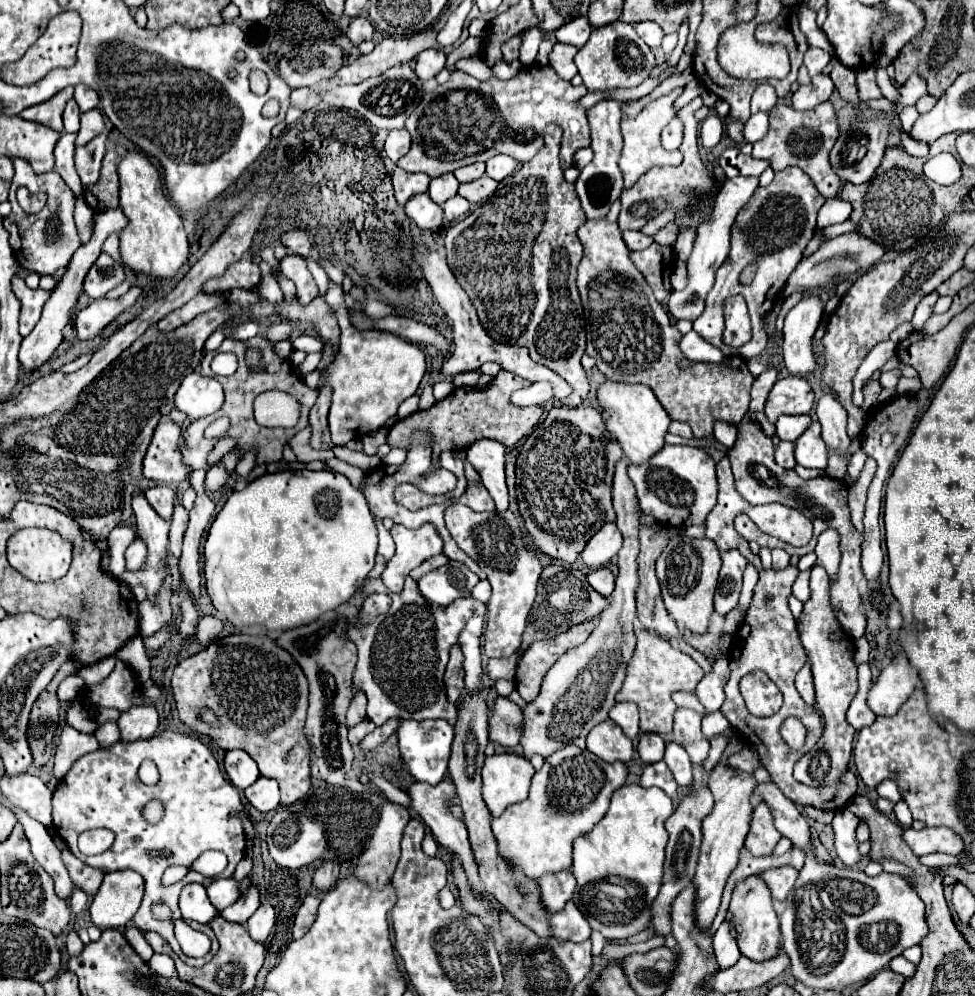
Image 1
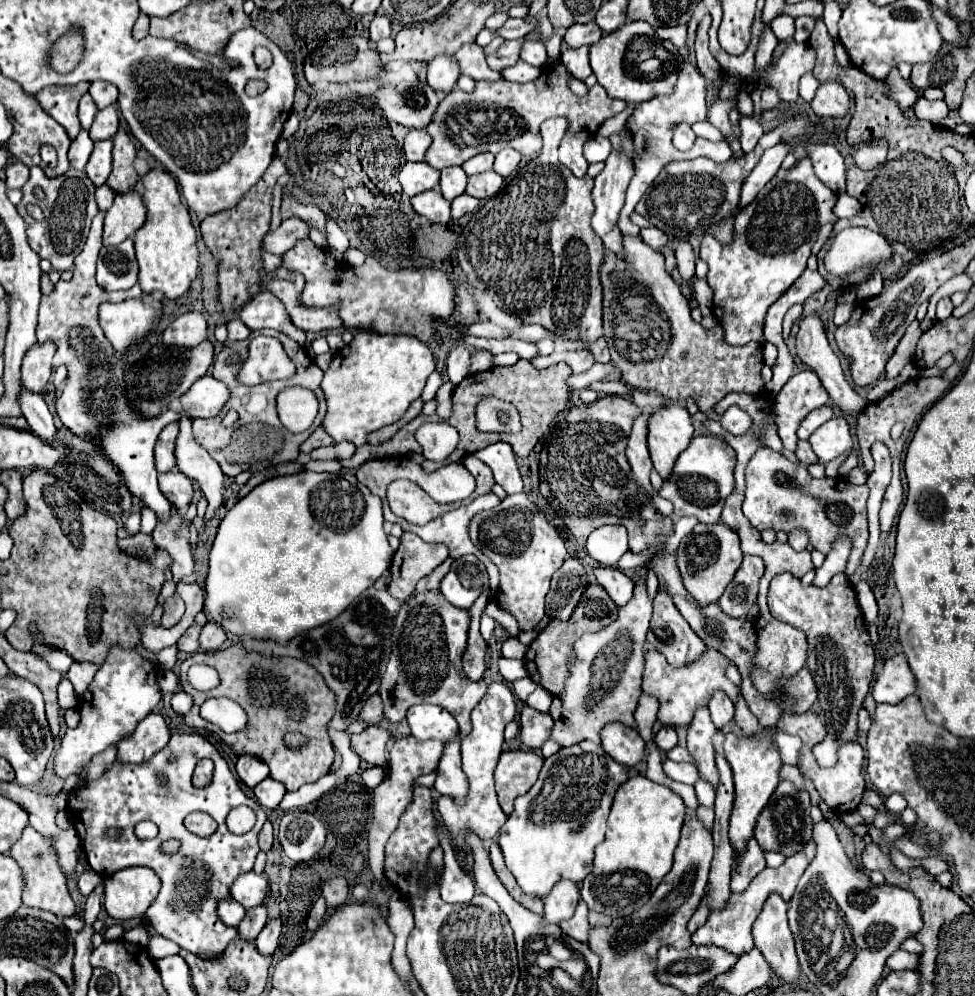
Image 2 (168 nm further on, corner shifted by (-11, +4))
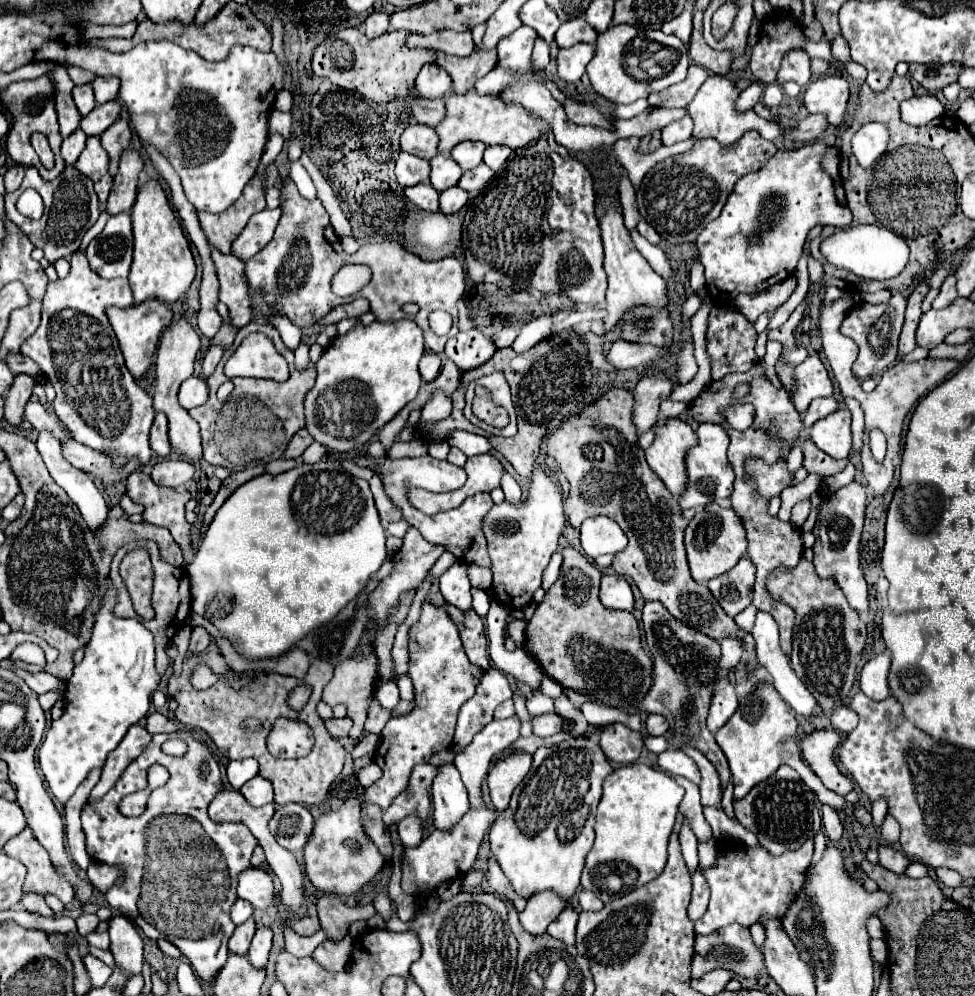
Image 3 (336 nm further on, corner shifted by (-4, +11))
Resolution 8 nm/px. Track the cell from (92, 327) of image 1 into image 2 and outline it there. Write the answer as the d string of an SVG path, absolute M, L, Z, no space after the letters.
M143 293L143 297L121 303L101 303L99 325L113 349L125 353L153 331L159 313L161 303L153 295Z

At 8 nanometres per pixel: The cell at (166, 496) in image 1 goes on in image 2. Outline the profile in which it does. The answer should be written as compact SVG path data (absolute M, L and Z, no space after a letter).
M181 471L159 475L159 489L167 497L169 503L173 503L177 509L183 509L193 499L193 485L187 475Z

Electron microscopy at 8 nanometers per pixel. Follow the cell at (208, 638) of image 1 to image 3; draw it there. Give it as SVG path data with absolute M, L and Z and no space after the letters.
M198 626L192 630L192 636L190 636L190 646L188 646L188 652L190 654L202 654L210 644L210 634L206 632L206 628Z

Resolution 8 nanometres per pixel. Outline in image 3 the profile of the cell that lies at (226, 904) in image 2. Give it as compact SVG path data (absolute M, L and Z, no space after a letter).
M236 900L234 908L230 912L234 924L244 924L252 914L254 914L254 906L250 902L246 902L246 900Z

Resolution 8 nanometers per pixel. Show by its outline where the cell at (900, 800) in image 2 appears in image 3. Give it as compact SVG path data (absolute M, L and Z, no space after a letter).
M876 800L874 804L872 804L872 824L876 826L876 828L880 828L882 826L882 822L884 822L884 818L886 818L886 800Z

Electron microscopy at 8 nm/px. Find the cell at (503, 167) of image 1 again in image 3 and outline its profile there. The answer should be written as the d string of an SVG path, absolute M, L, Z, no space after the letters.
M488 146L484 152L484 164L490 166L492 170L498 170L510 156L510 148L506 146Z

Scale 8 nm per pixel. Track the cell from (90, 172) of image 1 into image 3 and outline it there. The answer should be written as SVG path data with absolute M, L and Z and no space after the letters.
M90 136L86 142L84 152L80 154L78 162L74 164L84 176L88 176L92 182L98 182L100 176L108 172L108 154L100 144L98 136Z

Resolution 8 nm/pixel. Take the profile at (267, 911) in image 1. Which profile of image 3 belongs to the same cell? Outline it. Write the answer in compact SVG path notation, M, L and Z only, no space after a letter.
M260 926L254 934L252 944L250 944L250 952L248 952L250 964L254 968L266 968L270 948L272 948L272 930L266 926Z

